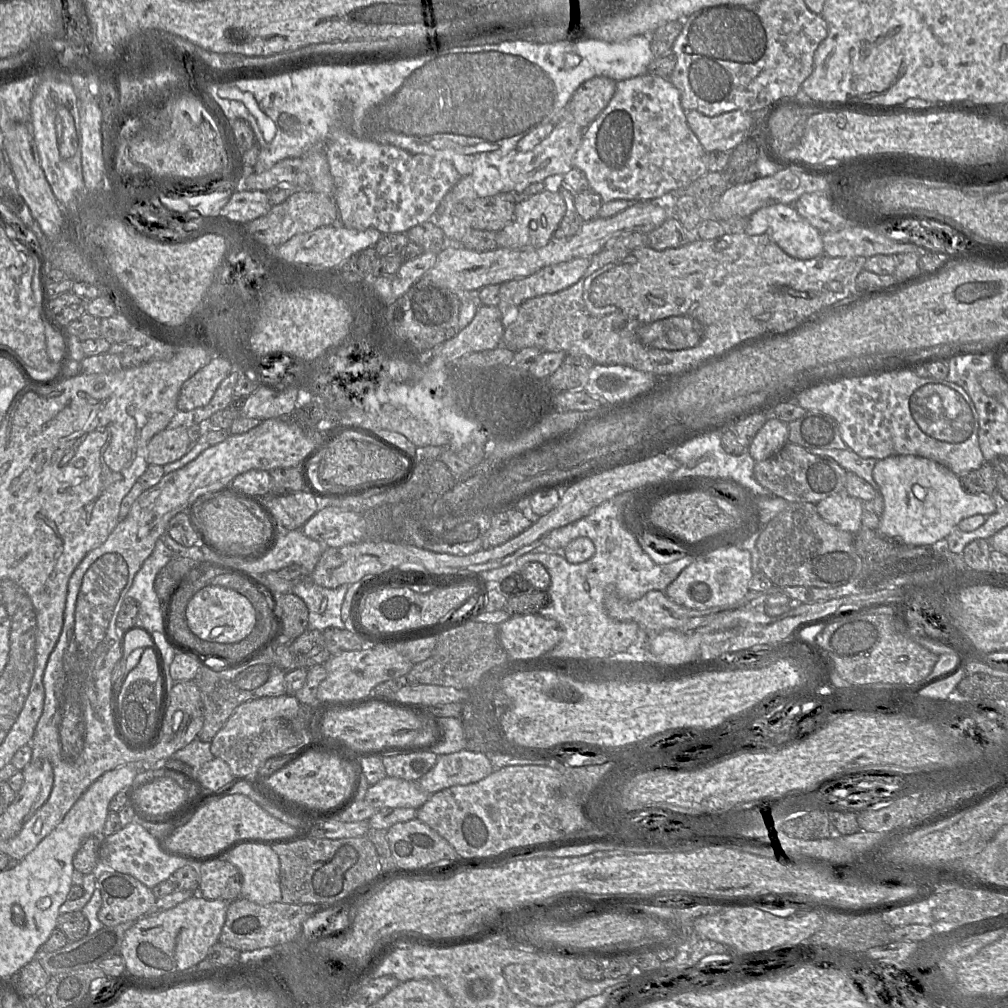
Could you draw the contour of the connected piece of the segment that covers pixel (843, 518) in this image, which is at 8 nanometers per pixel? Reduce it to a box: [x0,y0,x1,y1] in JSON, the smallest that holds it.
[816,492,864,534]

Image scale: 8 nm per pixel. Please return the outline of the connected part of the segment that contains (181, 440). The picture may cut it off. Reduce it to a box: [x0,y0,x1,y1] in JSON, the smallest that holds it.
[147,426,192,466]

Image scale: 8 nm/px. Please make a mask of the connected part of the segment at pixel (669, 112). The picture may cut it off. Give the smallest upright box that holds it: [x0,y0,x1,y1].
[573,73,708,202]

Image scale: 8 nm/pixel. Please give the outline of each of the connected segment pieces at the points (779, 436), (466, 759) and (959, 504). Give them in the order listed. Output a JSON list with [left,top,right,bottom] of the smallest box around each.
[[748,416,788,461],[417,749,493,794],[872,455,997,545]]

